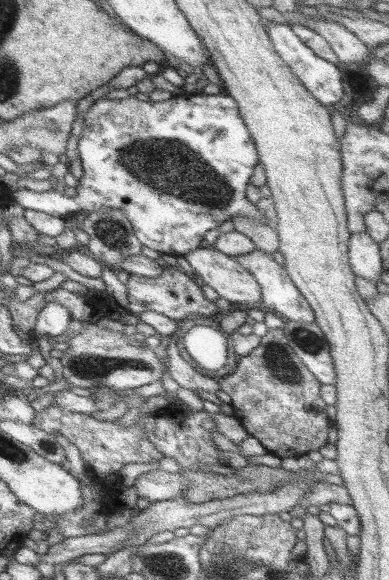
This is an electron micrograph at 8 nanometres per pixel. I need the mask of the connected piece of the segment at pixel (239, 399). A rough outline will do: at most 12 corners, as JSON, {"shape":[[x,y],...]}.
{"shape":[[268,329],[218,380],[234,416],[284,459],[326,446],[323,385]]}

